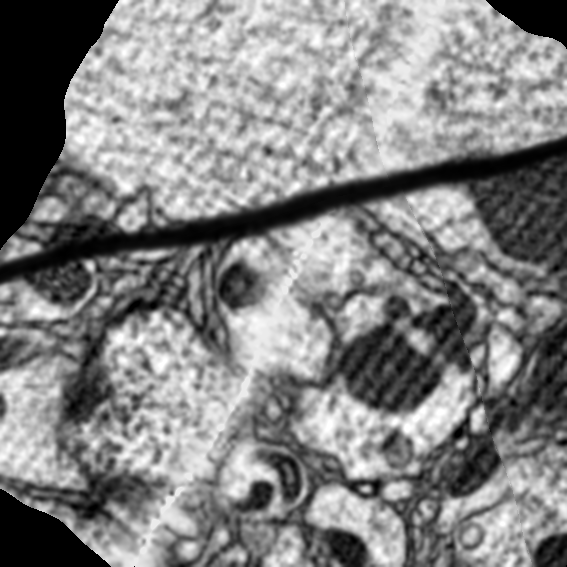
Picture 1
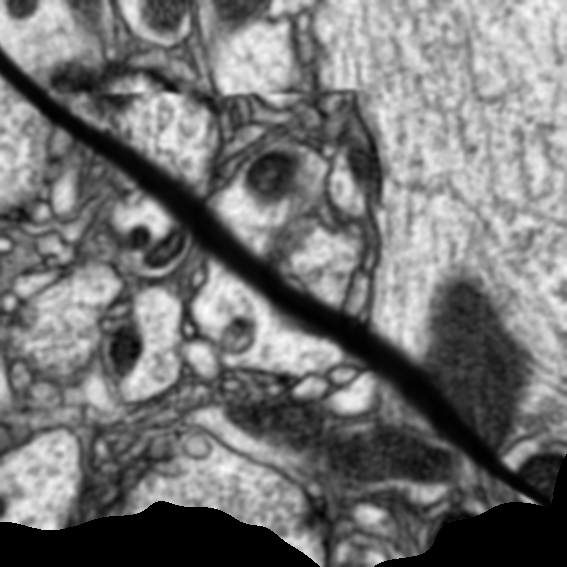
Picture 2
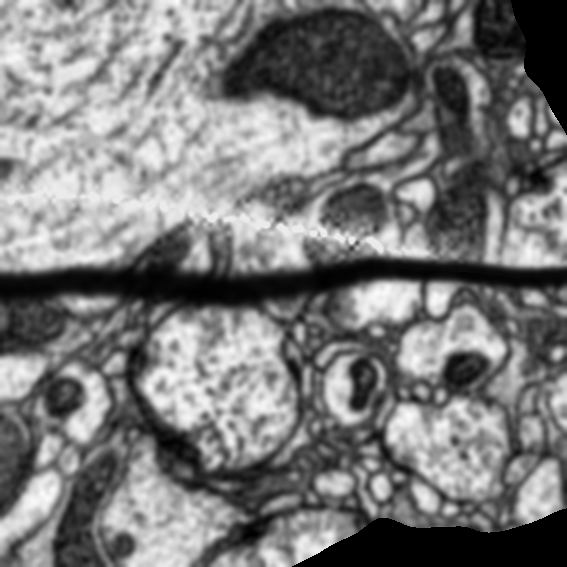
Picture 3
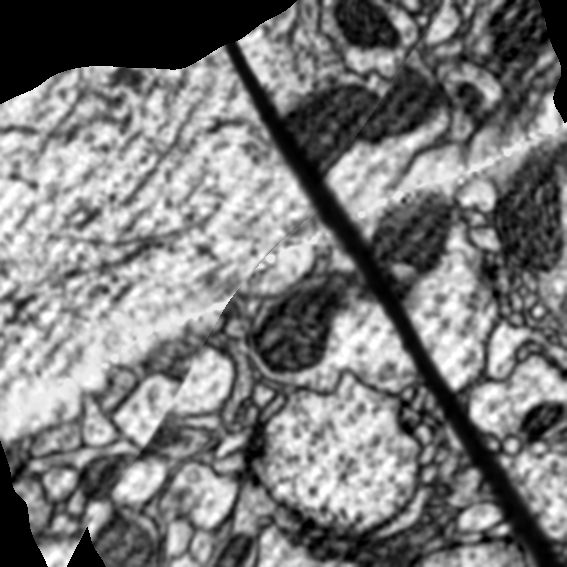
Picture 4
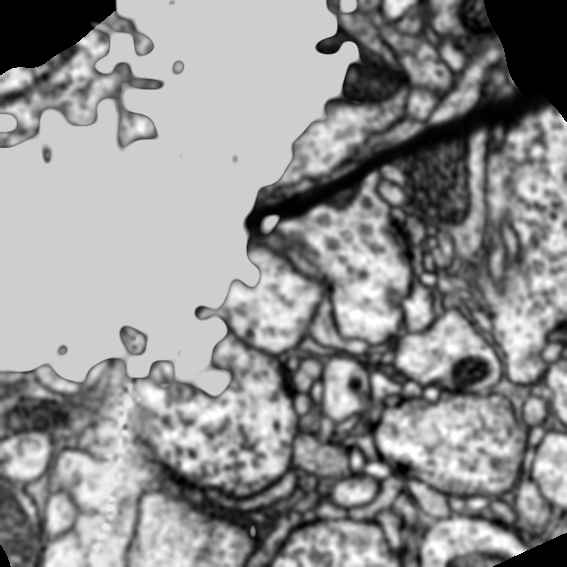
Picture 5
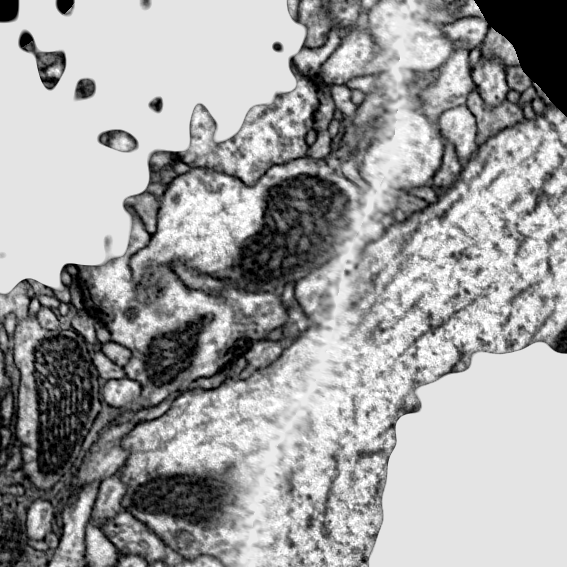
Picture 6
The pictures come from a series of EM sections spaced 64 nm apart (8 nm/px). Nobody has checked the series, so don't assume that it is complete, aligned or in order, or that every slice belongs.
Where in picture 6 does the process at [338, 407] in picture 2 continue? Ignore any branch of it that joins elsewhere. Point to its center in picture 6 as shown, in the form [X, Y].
[118, 394]

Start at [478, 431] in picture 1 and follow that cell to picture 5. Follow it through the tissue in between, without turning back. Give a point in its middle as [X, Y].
[394, 195]

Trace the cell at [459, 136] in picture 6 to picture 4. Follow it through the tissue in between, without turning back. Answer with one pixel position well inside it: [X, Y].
[99, 431]

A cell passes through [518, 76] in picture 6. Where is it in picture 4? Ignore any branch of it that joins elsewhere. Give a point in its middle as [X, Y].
[63, 437]

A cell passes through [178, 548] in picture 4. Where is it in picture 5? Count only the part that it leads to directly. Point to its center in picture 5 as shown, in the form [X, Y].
[61, 509]

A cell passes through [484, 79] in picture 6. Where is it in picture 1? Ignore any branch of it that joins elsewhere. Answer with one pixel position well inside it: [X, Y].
[48, 209]

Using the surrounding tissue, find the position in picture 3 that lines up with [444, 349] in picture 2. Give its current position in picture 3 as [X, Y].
[268, 90]

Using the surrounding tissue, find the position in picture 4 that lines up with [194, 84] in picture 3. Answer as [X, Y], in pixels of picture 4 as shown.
[233, 165]

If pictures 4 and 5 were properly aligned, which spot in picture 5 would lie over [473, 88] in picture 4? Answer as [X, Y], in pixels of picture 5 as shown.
[428, 75]

